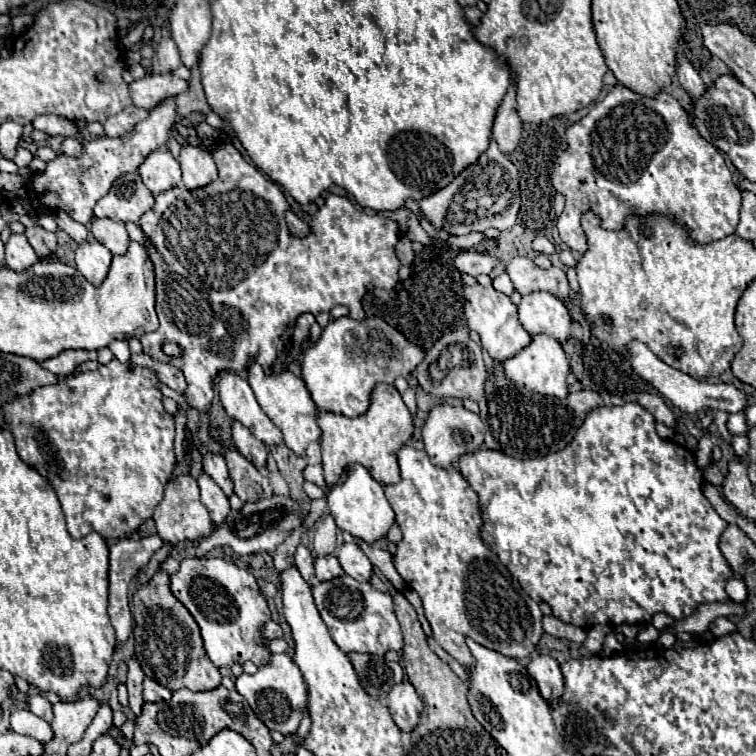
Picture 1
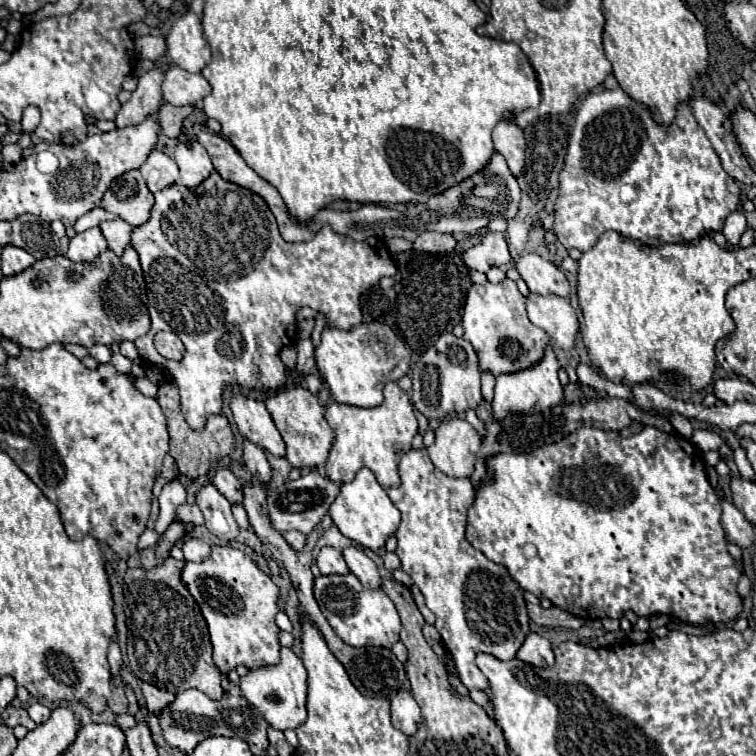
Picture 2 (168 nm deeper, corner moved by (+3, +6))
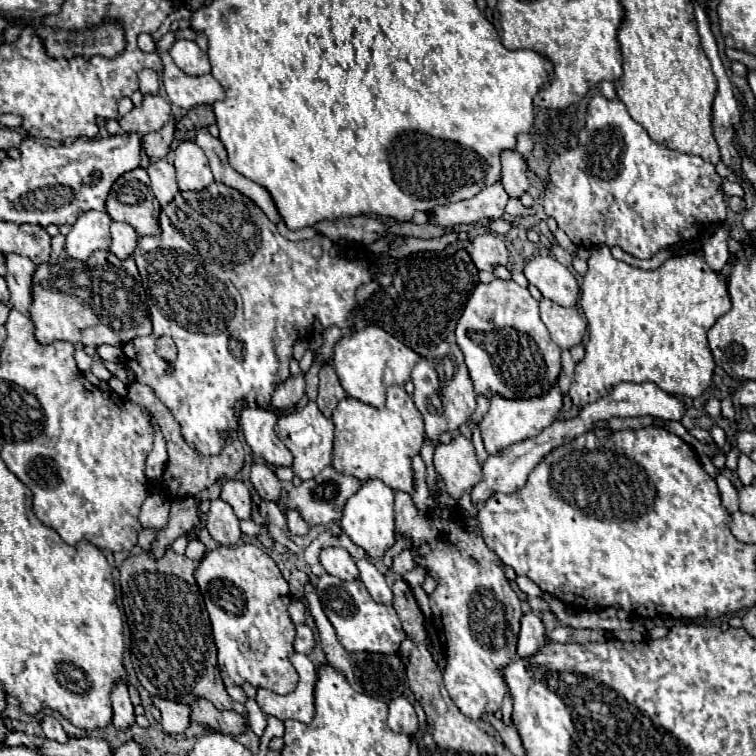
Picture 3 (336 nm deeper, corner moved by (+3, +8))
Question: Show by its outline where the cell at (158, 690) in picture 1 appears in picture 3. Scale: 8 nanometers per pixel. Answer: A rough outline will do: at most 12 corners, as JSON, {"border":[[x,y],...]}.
{"border":[[153,698],[161,710],[167,734],[181,734],[189,726],[189,706]]}

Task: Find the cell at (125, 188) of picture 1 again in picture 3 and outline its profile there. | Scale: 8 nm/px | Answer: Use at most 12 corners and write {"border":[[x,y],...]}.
{"border":[[119,176],[107,214],[141,236],[159,234],[159,202],[149,176]]}

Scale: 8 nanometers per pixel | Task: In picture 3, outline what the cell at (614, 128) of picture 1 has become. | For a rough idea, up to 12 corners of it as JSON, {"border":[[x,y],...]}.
{"border":[[589,100],[545,214],[637,258],[727,218],[715,164]]}

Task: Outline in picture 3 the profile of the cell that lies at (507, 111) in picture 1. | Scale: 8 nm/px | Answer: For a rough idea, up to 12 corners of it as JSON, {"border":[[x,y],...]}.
{"border":[[501,152],[501,184],[511,198],[529,188],[527,162]]}

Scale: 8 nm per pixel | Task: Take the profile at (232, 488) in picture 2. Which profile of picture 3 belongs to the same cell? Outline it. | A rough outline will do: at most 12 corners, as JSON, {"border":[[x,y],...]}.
{"border":[[225,480],[221,498],[237,518],[251,518],[251,494],[245,482]]}

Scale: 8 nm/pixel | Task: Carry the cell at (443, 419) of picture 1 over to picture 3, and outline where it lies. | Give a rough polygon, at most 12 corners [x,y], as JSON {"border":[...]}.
{"border":[[455,434],[433,462],[453,498],[483,478],[473,442]]}

